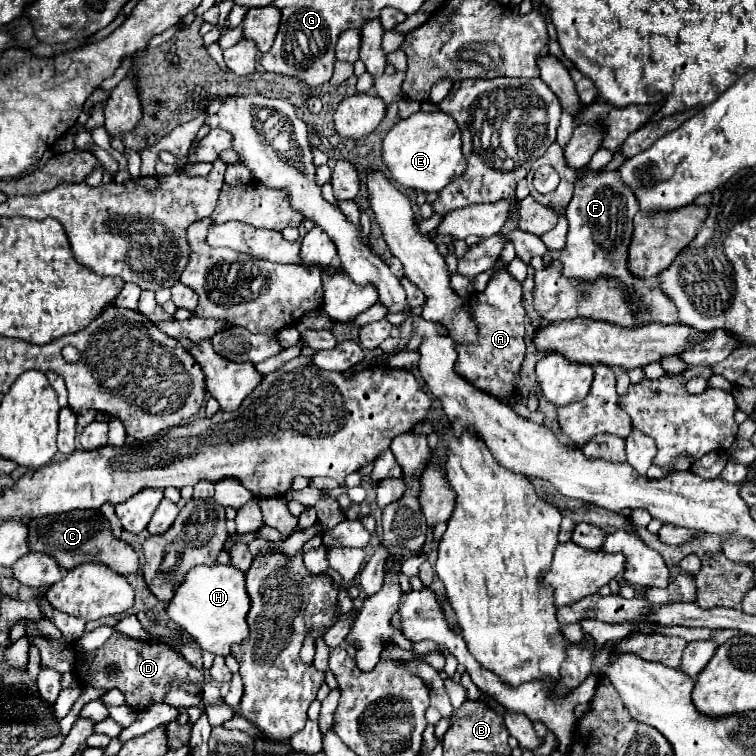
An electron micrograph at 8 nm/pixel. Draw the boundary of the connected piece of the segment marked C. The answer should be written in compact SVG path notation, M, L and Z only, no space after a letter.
M76 510L60 516L44 516L32 518L26 522L28 526L28 544L32 552L42 552L52 556L58 566L70 570L84 562L102 562L118 574L130 574L138 568L138 556L130 548L130 544L118 540L110 532L110 522L100 512Z

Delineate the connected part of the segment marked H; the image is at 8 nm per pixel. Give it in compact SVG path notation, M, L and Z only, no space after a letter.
M196 566L192 568L182 584L174 588L174 596L166 606L166 614L182 630L194 636L202 650L228 656L230 646L248 636L246 614L250 600L246 596L244 574L234 566Z

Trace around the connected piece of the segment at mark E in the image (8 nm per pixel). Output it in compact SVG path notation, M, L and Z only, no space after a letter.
M416 112L406 120L400 120L384 138L382 158L392 178L404 188L422 192L440 192L446 184L460 178L466 172L466 158L462 154L460 128L452 116L444 112Z

